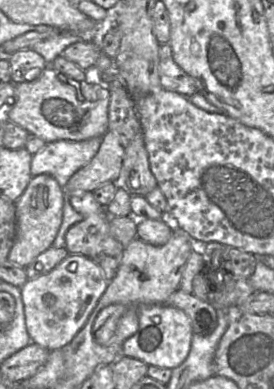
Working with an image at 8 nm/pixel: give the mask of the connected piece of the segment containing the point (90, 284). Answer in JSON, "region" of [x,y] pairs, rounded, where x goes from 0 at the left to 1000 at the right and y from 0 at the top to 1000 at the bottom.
{"region":[[[252,653],[175,704],[102,717],[80,738],[99,853],[117,882],[179,902],[248,889],[307,841],[394,738],[369,686],[336,666]]]}

